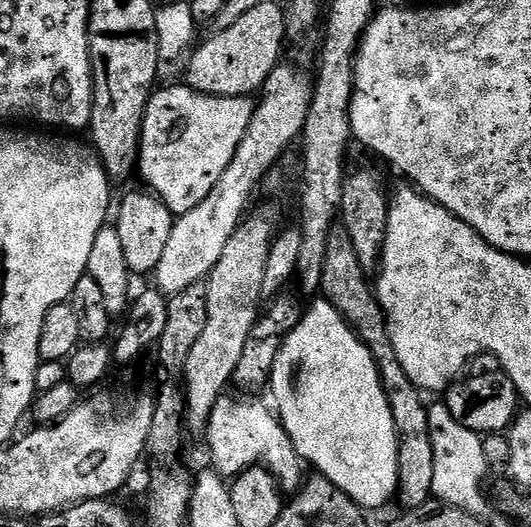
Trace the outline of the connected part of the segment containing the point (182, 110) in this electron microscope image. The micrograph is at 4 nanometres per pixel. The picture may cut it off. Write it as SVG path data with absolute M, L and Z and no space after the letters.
M187 83L158 88L149 98L141 128L141 152L137 155L139 177L174 215L199 207L223 179L227 163L235 159L239 143L253 118L255 101L248 97L213 97Z

